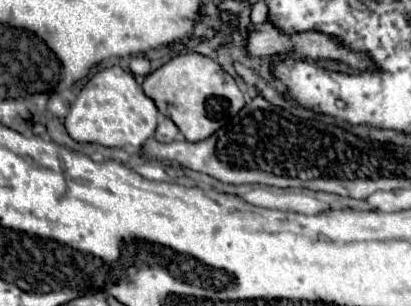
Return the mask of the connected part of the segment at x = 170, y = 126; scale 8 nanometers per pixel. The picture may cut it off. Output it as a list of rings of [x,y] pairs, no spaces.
[[[167,117],[159,119],[157,131],[155,131],[155,139],[161,141],[161,143],[169,143],[169,141],[173,141],[175,137],[177,137],[177,125],[175,125],[171,119],[167,119]]]

